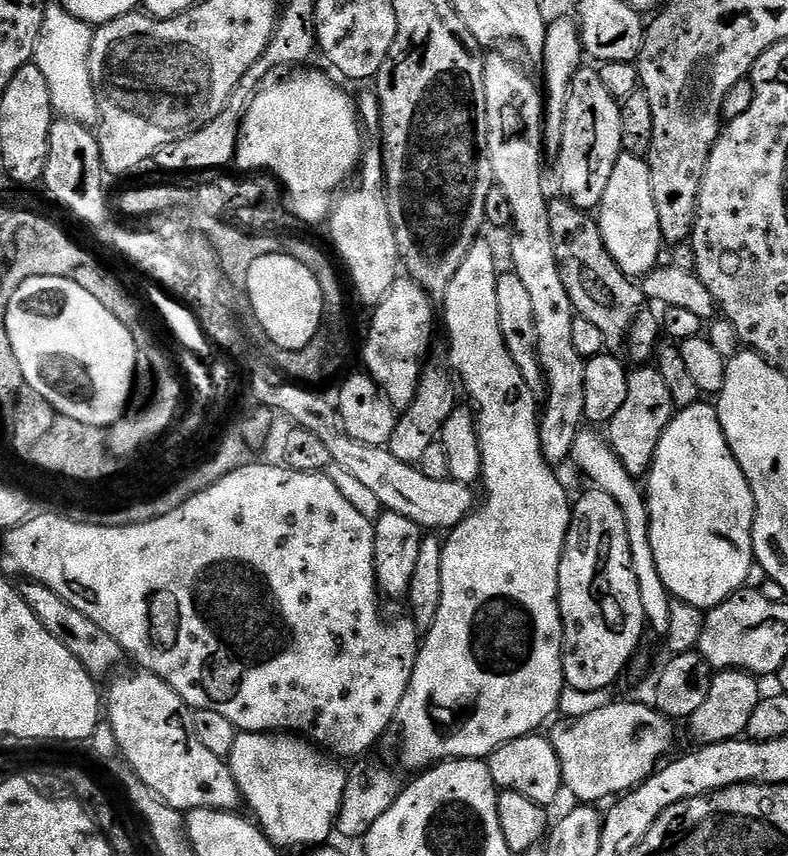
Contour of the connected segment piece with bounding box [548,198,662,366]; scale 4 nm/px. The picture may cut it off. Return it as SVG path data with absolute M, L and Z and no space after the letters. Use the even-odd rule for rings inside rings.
M563 198L553 199L548 205L550 234L554 242L554 258L562 274L562 286L570 294L576 316L594 322L602 330L605 349L621 360L644 366L655 357L658 347L656 332L661 331L653 301L644 295L644 289L633 277L627 276L614 262L600 233L595 215L574 206Z

